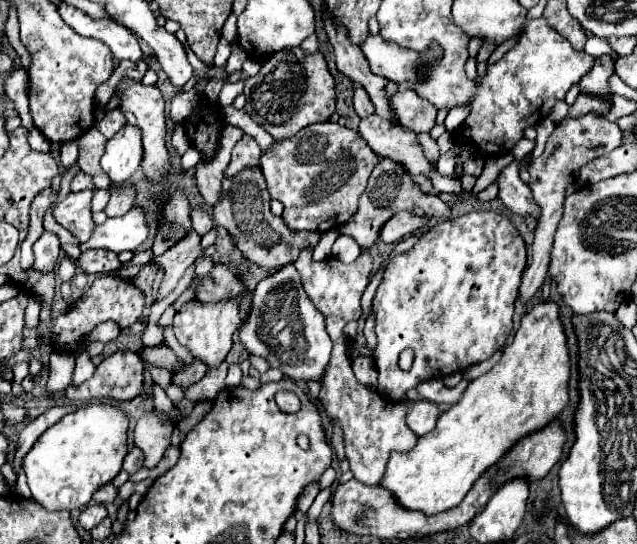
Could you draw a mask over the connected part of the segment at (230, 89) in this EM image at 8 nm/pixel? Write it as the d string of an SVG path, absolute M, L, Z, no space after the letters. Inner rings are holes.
M247 76L236 82L236 83L226 83L220 91L219 103L221 107L229 106L232 101L241 93L243 93L244 84L247 80Z

